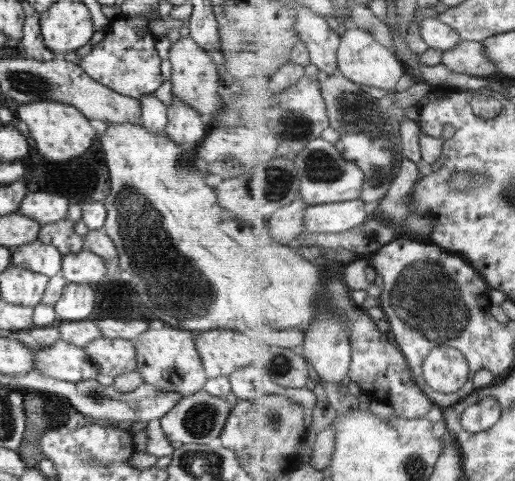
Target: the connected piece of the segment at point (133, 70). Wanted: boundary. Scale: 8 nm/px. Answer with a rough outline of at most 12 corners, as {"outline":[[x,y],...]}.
{"outline":[[148,19],[112,20],[80,61],[92,80],[139,99],[163,84]]}

